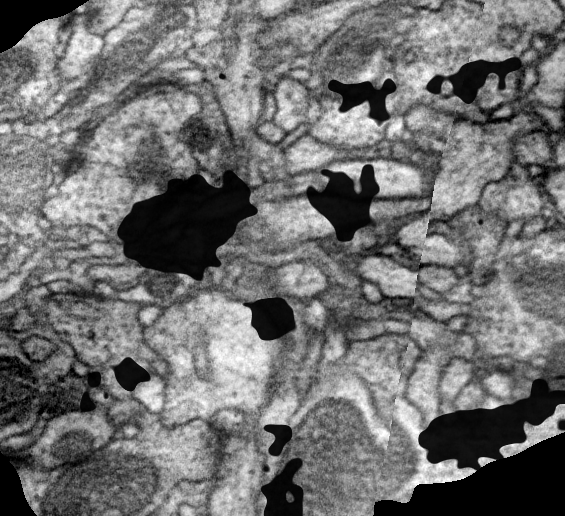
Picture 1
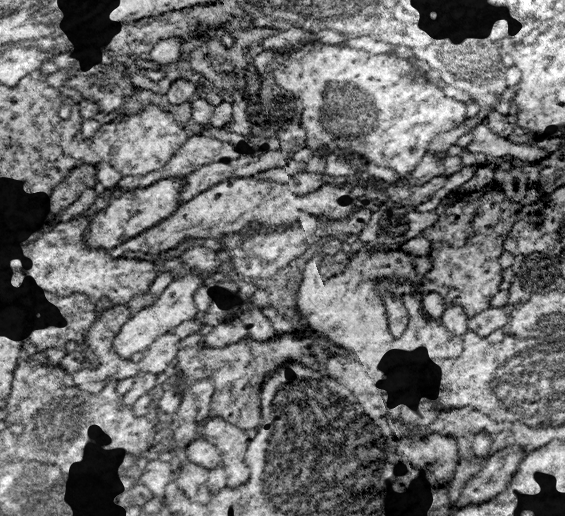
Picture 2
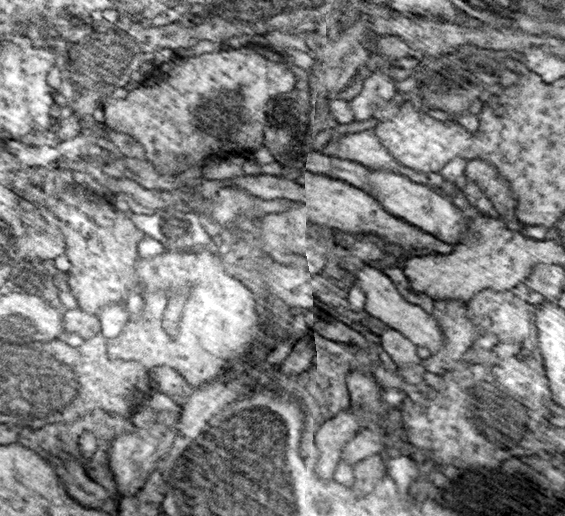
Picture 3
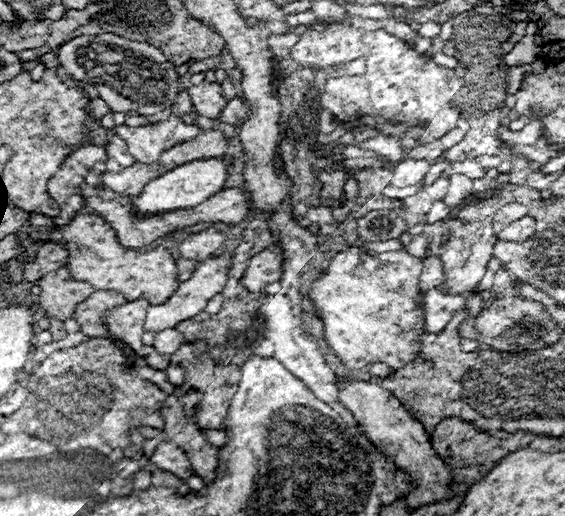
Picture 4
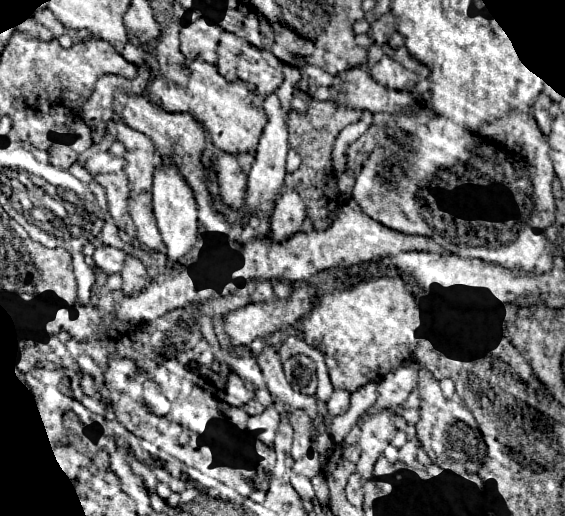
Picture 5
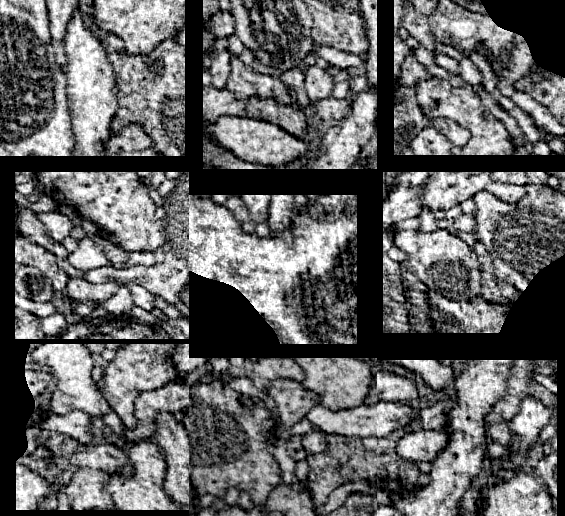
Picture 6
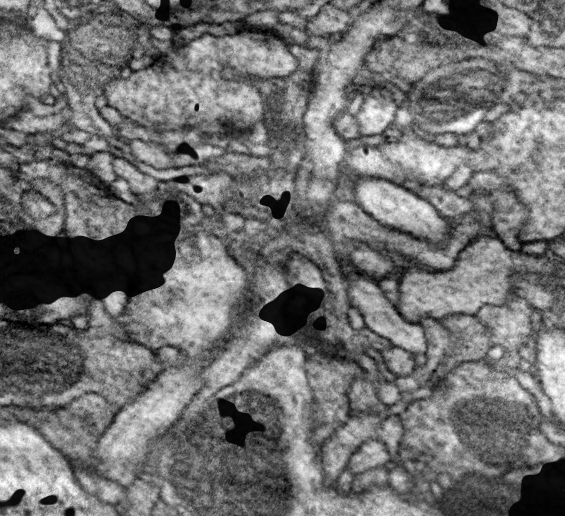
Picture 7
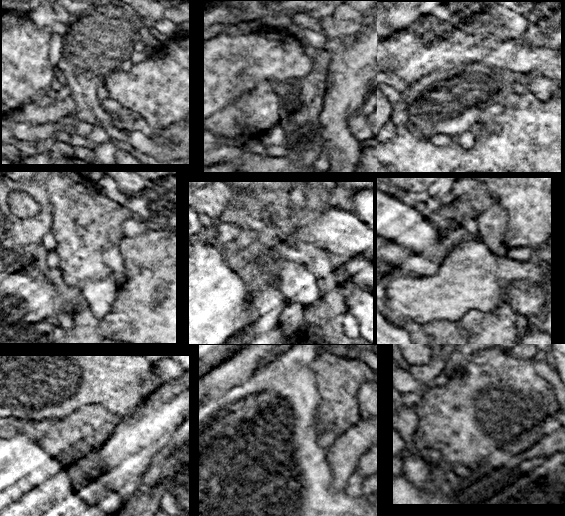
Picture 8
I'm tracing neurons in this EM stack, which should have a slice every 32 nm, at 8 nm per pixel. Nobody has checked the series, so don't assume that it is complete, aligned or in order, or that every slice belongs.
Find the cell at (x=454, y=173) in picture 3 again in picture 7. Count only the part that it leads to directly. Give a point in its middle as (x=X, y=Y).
(x=464, y=173)

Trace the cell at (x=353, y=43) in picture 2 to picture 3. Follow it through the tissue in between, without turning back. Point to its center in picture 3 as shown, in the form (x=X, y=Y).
(x=203, y=48)

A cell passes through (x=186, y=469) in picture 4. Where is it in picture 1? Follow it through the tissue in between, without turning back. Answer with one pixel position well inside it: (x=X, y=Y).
(x=459, y=374)

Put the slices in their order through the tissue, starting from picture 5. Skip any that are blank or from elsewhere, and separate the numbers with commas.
5, 6, 4, 7, 8, 1, 3, 2

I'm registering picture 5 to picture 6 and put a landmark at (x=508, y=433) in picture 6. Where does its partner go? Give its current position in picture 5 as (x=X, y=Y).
(x=265, y=303)

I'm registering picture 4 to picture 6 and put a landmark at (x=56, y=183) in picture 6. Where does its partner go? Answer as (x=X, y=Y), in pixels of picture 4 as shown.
(x=358, y=109)

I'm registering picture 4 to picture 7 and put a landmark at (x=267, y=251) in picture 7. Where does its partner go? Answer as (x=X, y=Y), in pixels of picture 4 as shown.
(x=308, y=241)

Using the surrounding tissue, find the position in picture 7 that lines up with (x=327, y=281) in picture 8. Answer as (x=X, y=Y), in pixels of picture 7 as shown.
(x=331, y=272)

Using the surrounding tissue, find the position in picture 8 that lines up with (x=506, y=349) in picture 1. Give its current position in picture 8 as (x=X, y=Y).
(x=441, y=446)

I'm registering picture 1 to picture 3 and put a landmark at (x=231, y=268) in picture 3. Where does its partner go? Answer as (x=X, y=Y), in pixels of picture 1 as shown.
(x=232, y=293)

